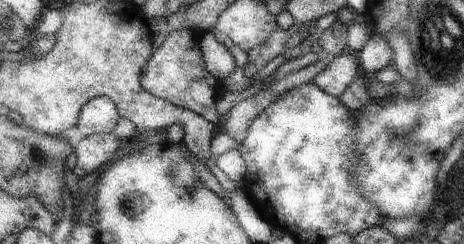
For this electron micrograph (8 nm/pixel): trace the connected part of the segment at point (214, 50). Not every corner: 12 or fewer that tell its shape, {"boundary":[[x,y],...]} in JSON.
{"boundary":[[214,30],[199,36],[208,70],[223,81],[238,68]]}

